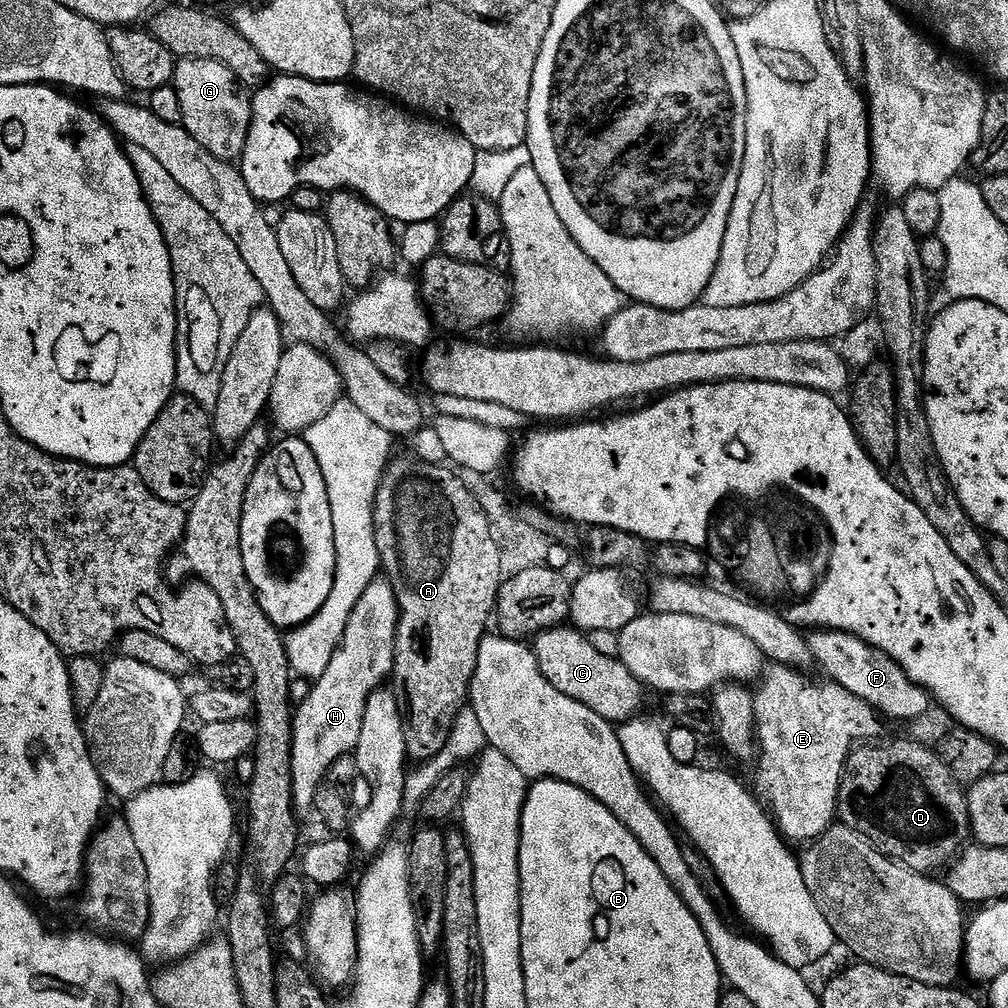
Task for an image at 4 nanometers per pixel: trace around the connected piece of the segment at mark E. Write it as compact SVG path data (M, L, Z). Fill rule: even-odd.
M772 666L763 673L760 689L755 689L753 695L760 760L754 792L770 813L776 831L785 841L799 846L819 841L832 827L838 816L844 765L853 748L879 737L876 735L882 723L880 713L862 698L820 680L811 680L794 668Z

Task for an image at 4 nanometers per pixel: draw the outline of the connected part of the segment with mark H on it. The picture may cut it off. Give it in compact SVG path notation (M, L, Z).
M373 582L358 598L346 634L326 666L326 674L309 688L308 697L299 701L292 724L292 802L297 813L312 812L316 792L324 775L338 758L355 753L362 731L367 700L391 677L396 657L396 622L398 605L391 583Z

